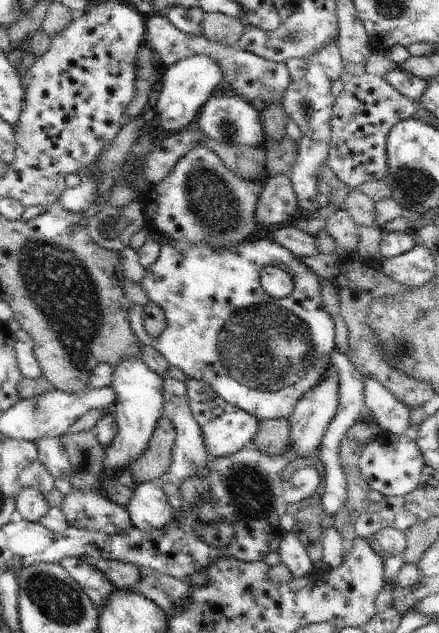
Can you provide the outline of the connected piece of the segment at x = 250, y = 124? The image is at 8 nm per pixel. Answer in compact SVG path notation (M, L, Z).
M210 96L198 113L196 126L206 132L206 136L230 144L230 146L263 147L265 132L262 126L261 113L256 111L248 101L240 96Z

